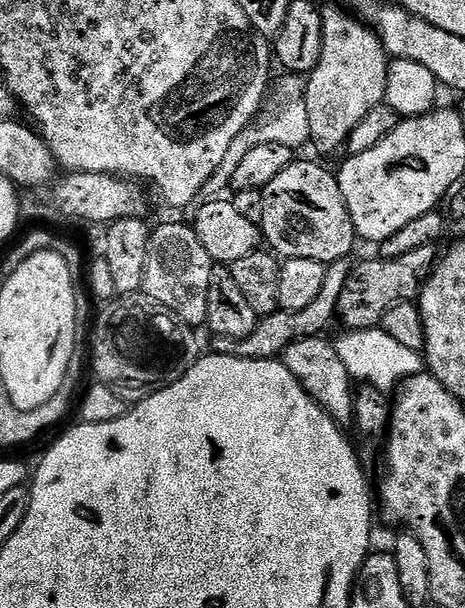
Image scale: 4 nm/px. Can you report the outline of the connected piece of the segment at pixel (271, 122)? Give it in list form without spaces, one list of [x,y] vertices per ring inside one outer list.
[[[291,73],[282,75],[277,85],[274,85],[274,95],[278,97],[277,101],[273,103],[272,107],[276,115],[266,117],[261,116],[255,120],[250,126],[238,133],[234,137],[233,142],[226,149],[226,154],[222,157],[222,162],[218,165],[218,169],[211,175],[210,180],[203,186],[201,191],[201,198],[203,200],[210,200],[221,198],[232,186],[235,170],[238,169],[240,162],[259,144],[275,144],[286,145],[293,151],[299,150],[299,147],[309,144],[311,140],[309,113],[306,110],[305,103],[305,89],[306,83],[301,76],[296,76]]]

